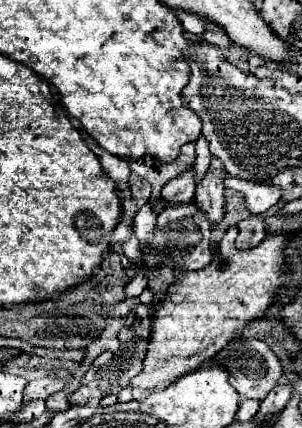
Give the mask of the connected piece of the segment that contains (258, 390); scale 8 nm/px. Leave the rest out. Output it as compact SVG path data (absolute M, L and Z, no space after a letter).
M233 338L217 356L215 362L227 368L229 372L229 384L239 392L241 398L253 398L253 400L263 400L277 384L281 378L281 362L273 354L273 350L257 338Z

